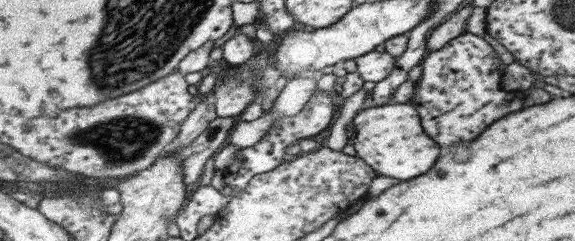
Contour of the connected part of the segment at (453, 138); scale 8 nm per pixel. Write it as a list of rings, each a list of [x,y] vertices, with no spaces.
[[[463,32],[443,47],[427,51],[419,64],[421,77],[413,83],[413,95],[407,103],[415,108],[423,131],[431,135],[439,147],[449,149],[455,143],[471,141],[491,125],[493,119],[505,115],[499,109],[501,105],[509,105],[513,95],[502,90],[503,64],[482,36]]]

